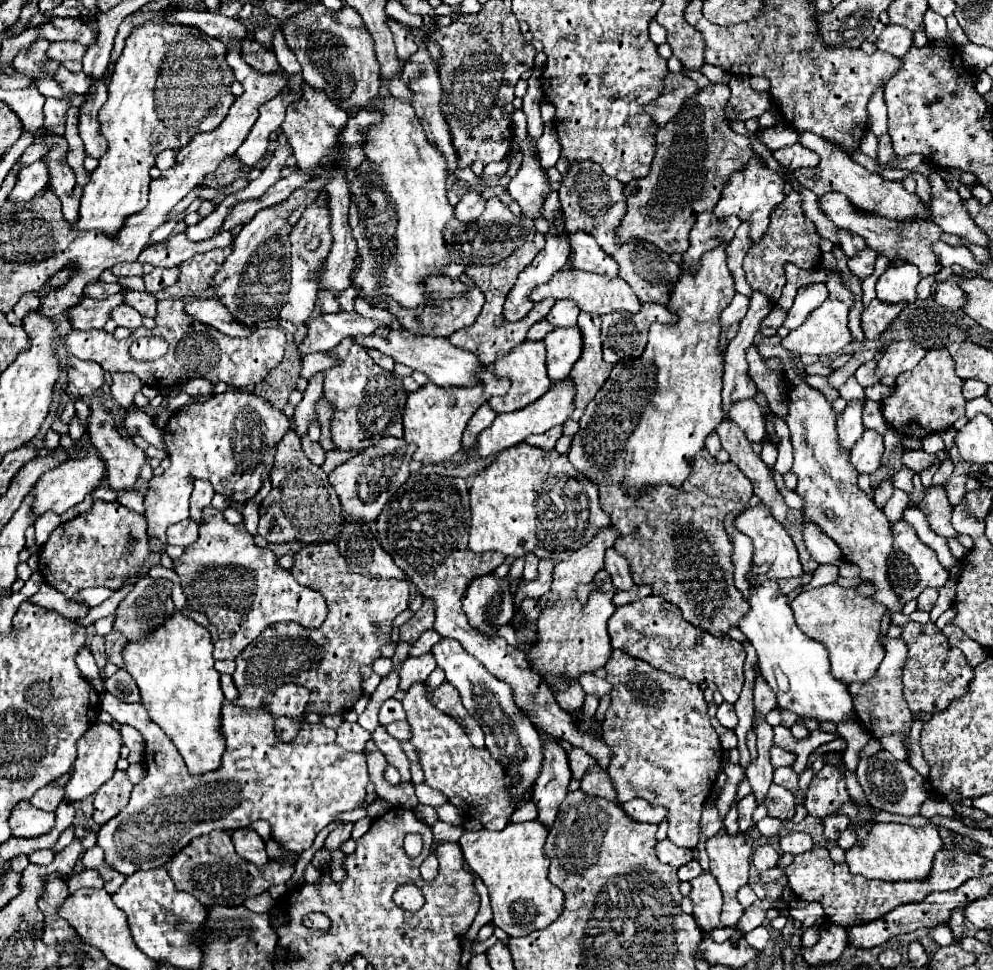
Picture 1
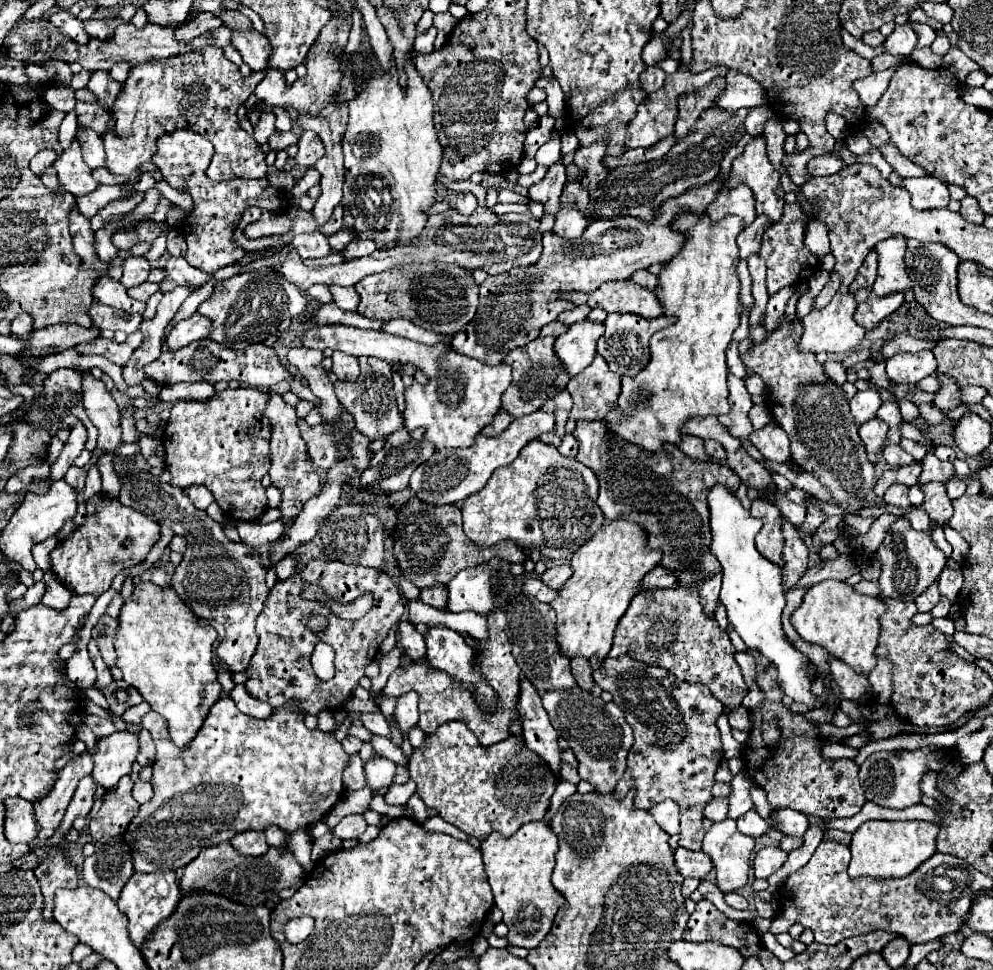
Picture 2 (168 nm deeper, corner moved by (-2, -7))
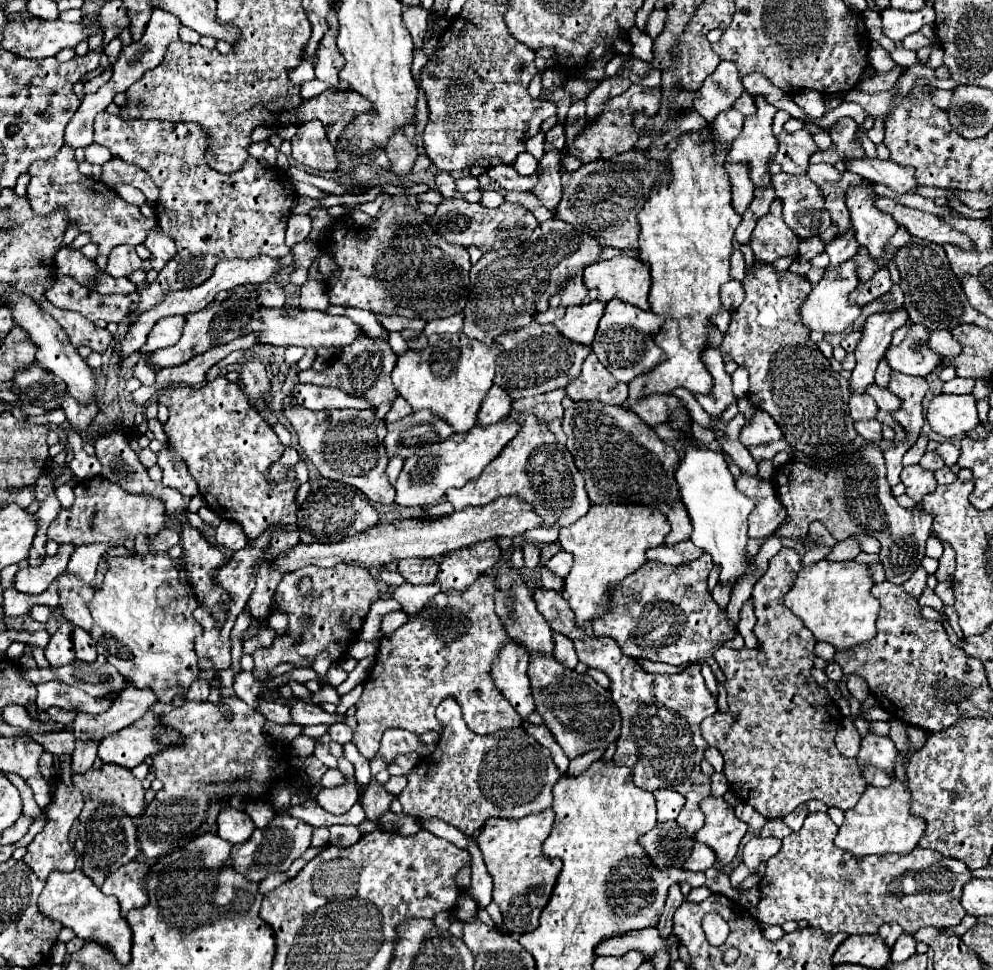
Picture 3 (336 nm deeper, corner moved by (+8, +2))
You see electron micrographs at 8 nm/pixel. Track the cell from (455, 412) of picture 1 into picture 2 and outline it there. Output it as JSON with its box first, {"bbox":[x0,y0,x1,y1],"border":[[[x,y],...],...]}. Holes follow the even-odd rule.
{"bbox":[404,348,512,450],"border":[[[448,348],[440,356],[440,374],[438,378],[428,380],[426,384],[414,382],[406,388],[406,410],[404,426],[410,430],[426,428],[426,440],[430,440],[436,450],[442,448],[470,448],[474,438],[488,426],[494,414],[500,410],[500,396],[512,382],[512,372],[508,364],[486,366],[474,358],[468,358],[454,348]]]}

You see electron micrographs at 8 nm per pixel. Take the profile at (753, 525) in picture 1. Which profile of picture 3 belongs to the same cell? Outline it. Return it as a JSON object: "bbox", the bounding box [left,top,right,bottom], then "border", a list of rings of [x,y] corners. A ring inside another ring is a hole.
{"bbox":[736,475,786,539],"border":[[[742,475],[736,481],[736,487],[754,501],[754,511],[748,519],[748,535],[752,539],[770,537],[786,517],[786,509],[776,499],[776,491],[770,481]]]}

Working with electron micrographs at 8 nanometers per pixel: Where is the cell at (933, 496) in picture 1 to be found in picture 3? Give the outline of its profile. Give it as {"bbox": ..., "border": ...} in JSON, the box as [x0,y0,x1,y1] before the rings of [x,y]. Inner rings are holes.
{"bbox":[902,465,938,505],"border":[[[910,465],[902,469],[902,483],[906,485],[906,495],[912,497],[918,505],[922,503],[924,495],[934,493],[934,489],[938,487],[934,473],[922,469],[920,465]]]}

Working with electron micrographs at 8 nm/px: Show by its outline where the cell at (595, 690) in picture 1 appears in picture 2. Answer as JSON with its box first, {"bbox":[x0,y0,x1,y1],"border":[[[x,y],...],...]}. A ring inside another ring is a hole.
{"bbox":[572,656,594,690],"border":[[[576,656],[572,658],[572,674],[576,678],[576,684],[584,690],[592,690],[594,686],[594,680],[592,680],[592,666],[586,658],[582,656]]]}

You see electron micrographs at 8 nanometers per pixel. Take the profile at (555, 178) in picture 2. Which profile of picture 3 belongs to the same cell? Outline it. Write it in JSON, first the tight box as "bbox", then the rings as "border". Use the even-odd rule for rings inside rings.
{"bbox":[546,123,566,151],"border":[[[556,123],[548,133],[546,133],[546,143],[556,147],[558,151],[564,149],[564,141],[566,141],[566,135],[564,135],[564,123]]]}

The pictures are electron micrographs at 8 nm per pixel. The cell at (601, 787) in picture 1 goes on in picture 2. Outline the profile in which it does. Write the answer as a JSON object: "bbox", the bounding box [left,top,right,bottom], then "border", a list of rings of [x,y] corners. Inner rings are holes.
{"bbox":[542,686,634,794],"border":[[[580,686],[568,690],[548,690],[542,694],[542,704],[550,714],[556,732],[570,744],[580,764],[580,778],[594,784],[600,794],[614,792],[614,786],[626,768],[626,754],[634,742],[624,710],[618,704],[596,698],[592,692],[586,692]]]}

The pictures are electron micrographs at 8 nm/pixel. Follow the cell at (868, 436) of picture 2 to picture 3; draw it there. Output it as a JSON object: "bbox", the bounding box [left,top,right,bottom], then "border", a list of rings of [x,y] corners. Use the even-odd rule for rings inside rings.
{"bbox":[850,393,878,421],"border":[[[852,393],[852,397],[850,397],[850,417],[854,421],[876,419],[876,413],[878,413],[878,405],[874,403],[874,399],[870,395]]]}

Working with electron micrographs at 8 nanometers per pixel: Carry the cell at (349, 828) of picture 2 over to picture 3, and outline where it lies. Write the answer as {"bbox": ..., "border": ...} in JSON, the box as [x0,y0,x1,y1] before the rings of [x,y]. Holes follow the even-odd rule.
{"bbox":[316,779,360,815],"border":[[[346,779],[346,783],[340,787],[320,789],[320,793],[316,795],[316,801],[324,811],[328,811],[332,815],[342,815],[358,801],[358,795],[360,793],[358,793],[354,781]]]}

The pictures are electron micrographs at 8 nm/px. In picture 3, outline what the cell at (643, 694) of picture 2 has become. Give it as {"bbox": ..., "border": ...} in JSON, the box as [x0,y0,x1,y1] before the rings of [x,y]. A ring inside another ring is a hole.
{"bbox":[534,587,718,837],"border":[[[536,587],[534,601],[550,627],[572,639],[578,659],[592,669],[604,671],[610,679],[610,693],[622,717],[622,733],[616,741],[612,763],[630,767],[632,781],[644,791],[666,787],[682,793],[686,807],[678,815],[678,825],[692,837],[704,825],[700,801],[710,795],[710,777],[700,771],[700,761],[704,759],[704,751],[708,749],[706,739],[702,739],[700,723],[702,719],[718,711],[714,697],[704,685],[700,663],[694,663],[682,673],[674,675],[648,673],[636,659],[624,655],[614,639],[590,637],[584,631],[576,629],[570,605],[560,591]]]}

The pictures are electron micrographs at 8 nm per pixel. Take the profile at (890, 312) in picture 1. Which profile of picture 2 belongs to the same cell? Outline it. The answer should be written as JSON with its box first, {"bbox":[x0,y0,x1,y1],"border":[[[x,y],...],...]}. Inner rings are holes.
{"bbox":[854,292,904,330],"border":[[[870,292],[868,298],[858,304],[854,312],[854,320],[866,330],[872,330],[880,320],[890,316],[902,302],[904,302],[902,292],[894,292],[888,296],[874,296],[874,292]]]}

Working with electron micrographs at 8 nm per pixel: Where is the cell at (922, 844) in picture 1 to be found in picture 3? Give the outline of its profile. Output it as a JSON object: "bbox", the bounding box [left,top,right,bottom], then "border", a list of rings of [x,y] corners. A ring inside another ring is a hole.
{"bbox":[834,777,926,857],"border":[[[894,777],[894,783],[886,789],[866,787],[860,801],[844,813],[846,819],[834,839],[836,847],[852,853],[854,857],[910,853],[918,845],[918,839],[922,837],[924,823],[926,823],[922,821],[922,817],[910,811],[910,799],[912,799],[910,789],[896,777]]]}

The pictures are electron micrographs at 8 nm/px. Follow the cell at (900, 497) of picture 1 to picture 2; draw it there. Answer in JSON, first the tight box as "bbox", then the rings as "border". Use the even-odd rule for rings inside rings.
{"bbox":[884,484,910,508],"border":[[[892,484],[886,494],[884,494],[884,500],[896,508],[908,508],[910,506],[910,500],[908,500],[908,486],[904,484]]]}

